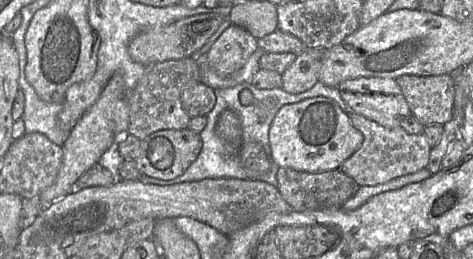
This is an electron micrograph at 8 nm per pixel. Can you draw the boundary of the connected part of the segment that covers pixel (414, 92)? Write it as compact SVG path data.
M453 74L437 76L402 75L395 80L402 90L411 114L424 126L443 125L454 117L455 78Z

